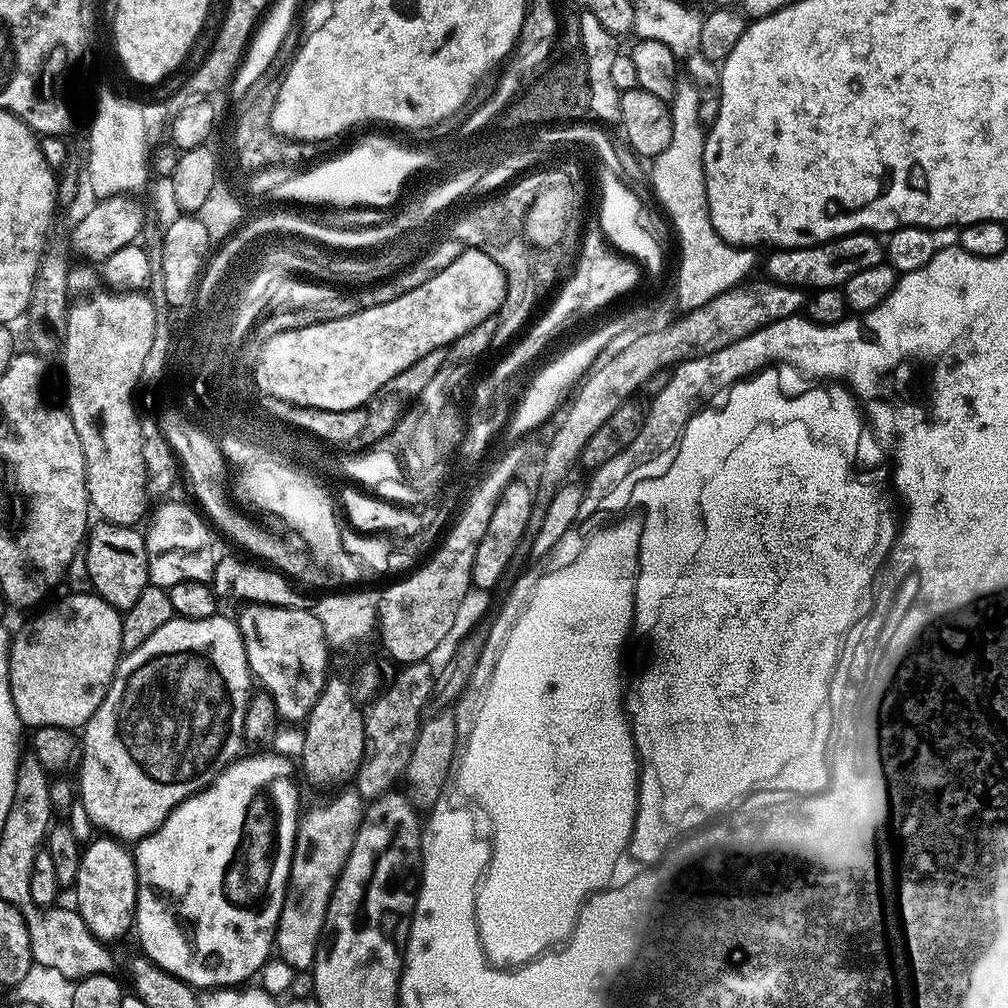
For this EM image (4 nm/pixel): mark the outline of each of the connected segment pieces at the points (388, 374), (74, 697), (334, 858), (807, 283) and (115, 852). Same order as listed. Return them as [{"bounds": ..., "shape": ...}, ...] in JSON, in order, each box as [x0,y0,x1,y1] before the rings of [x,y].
[{"bounds":[254,247,506,410],"shape":[[[465,247],[441,272],[436,272],[428,281],[401,297],[381,299],[374,306],[358,310],[349,316],[340,316],[333,321],[320,320],[314,326],[302,326],[294,330],[282,330],[262,340],[260,353],[256,356],[254,388],[259,395],[273,396],[287,404],[318,410],[354,410],[367,405],[368,401],[398,374],[414,366],[430,350],[448,348],[487,316],[495,316],[506,296],[505,269],[483,248]]]},{"bounds":[8,592,123,730],"shape":[[[72,592],[50,610],[24,625],[16,636],[13,635],[8,654],[8,681],[21,725],[34,730],[46,725],[78,730],[88,723],[102,704],[116,675],[123,653],[122,620],[119,609],[94,592]]]},{"bounds":[275,790,366,970],"shape":[[[354,790],[340,792],[333,800],[325,804],[316,804],[312,809],[301,815],[296,826],[296,841],[292,851],[292,865],[288,875],[288,889],[284,895],[282,914],[278,918],[276,927],[275,951],[289,964],[292,970],[311,969],[316,963],[316,952],[320,949],[320,942],[324,935],[324,923],[326,922],[326,910],[332,897],[334,886],[338,882],[340,872],[346,866],[348,856],[354,846],[356,832],[360,829],[360,821],[366,811],[360,795]]]},{"bounds":[768,232,885,290],"shape":[[[855,232],[828,240],[825,244],[815,244],[809,248],[789,248],[776,250],[768,260],[768,272],[777,284],[794,284],[805,290],[818,288],[840,288],[847,280],[854,278],[869,266],[885,263],[884,244],[879,235],[870,232]]]},{"bounds":[74,834,136,942],"shape":[[[107,834],[101,840],[87,841],[80,853],[78,878],[74,885],[75,907],[90,930],[102,941],[112,942],[115,936],[131,933],[136,919],[136,862],[119,839]]]}]

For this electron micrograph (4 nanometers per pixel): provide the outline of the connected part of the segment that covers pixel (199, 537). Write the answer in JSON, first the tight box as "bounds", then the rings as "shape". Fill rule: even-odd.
{"bounds":[145,501,226,589],"shape":[[[168,501],[162,502],[150,528],[145,531],[149,583],[167,589],[184,581],[211,583],[218,562],[226,554],[223,539],[195,505]]]}

